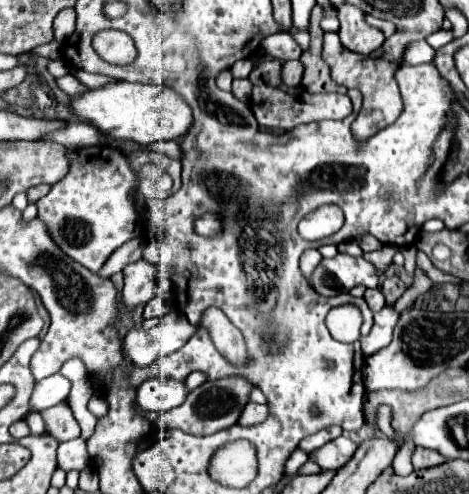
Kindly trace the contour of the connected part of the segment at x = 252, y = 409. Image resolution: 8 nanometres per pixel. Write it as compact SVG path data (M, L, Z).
M248 403L246 411L242 411L242 419L238 419L240 425L258 425L264 423L270 417L270 409L266 405Z

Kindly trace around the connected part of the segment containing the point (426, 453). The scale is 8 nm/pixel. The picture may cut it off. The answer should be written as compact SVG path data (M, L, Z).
M416 449L414 455L412 455L412 465L416 471L422 471L422 469L432 469L432 467L438 467L442 463L446 463L448 459L438 455L438 451L430 451L430 449Z

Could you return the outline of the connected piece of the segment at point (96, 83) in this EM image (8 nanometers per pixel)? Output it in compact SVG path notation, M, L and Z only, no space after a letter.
M78 69L74 75L80 79L80 83L84 83L84 85L90 87L90 89L94 89L94 87L104 87L104 85L116 81L116 79L112 79L112 77L102 77L102 75L86 73L86 71L82 71L82 69Z

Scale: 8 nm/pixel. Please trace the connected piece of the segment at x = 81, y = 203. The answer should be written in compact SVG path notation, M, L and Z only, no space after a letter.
M89 146L84 149L72 149L70 151L70 169L66 177L62 177L58 183L52 185L50 193L42 197L36 207L38 207L38 219L48 227L48 233L52 241L74 261L84 265L86 269L98 273L106 259L126 241L138 237L142 233L142 219L134 209L132 193L140 185L140 175L132 169L130 161L126 155L114 147Z

